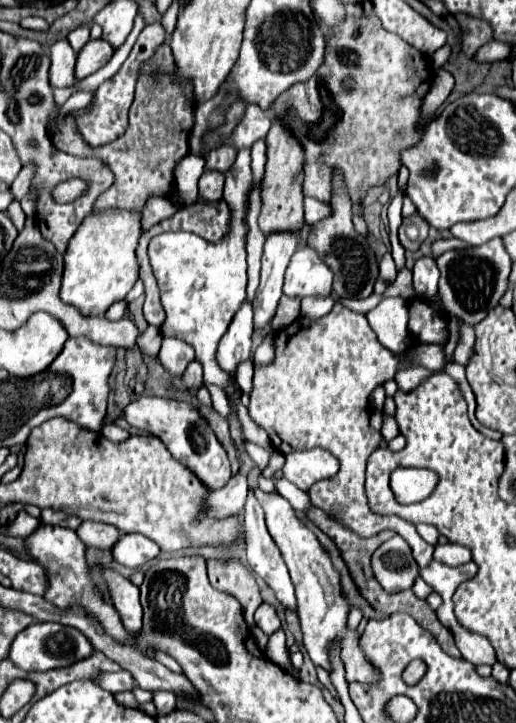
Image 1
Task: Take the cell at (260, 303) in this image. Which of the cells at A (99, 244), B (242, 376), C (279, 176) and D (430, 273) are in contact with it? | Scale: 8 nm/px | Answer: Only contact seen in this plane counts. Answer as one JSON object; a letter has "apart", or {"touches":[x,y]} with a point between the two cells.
{"A":"apart","B":"apart","C":{"touches":[282,231]},"D":"apart"}

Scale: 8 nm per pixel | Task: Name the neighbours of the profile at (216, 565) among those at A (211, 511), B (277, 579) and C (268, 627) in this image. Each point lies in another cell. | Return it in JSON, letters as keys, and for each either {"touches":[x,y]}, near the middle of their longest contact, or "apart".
{"A":"apart","B":{"touches":[251,570]},"C":{"touches":[254,613]}}

